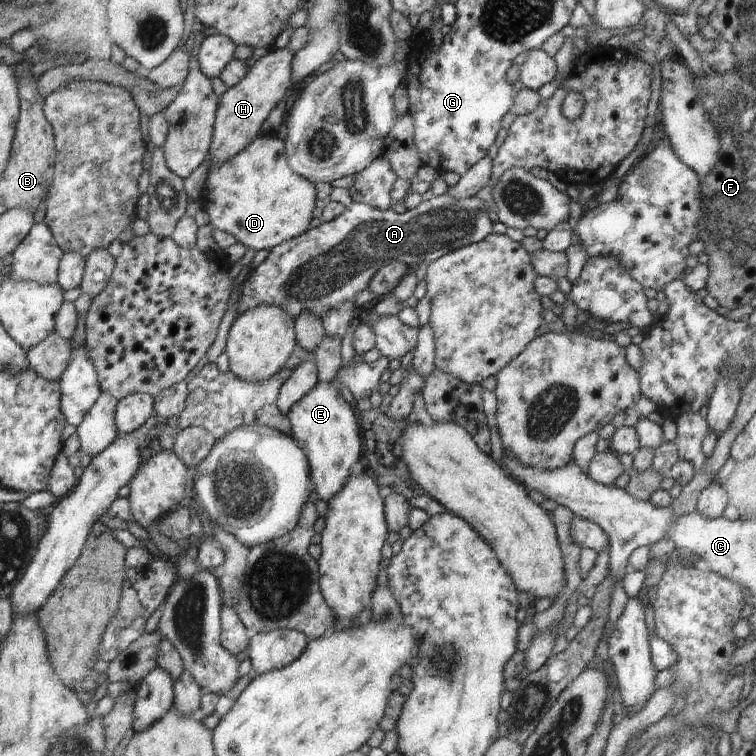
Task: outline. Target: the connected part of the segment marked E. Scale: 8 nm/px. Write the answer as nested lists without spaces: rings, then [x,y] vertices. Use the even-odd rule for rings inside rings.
[[[320,383],[303,396],[287,414],[292,427],[292,436],[304,451],[309,462],[309,471],[313,482],[313,496],[325,502],[334,498],[348,482],[352,474],[350,468],[363,461],[363,438],[361,426],[350,407],[342,397],[340,389],[332,383]]]

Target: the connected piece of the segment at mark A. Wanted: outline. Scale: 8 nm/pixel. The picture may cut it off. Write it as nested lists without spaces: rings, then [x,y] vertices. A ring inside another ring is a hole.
[[[448,193],[433,196],[430,201],[422,201],[415,209],[400,214],[354,203],[346,207],[338,218],[323,221],[318,227],[308,229],[300,236],[269,250],[266,259],[242,282],[237,316],[258,305],[270,305],[284,310],[294,320],[304,312],[322,318],[324,313],[341,304],[355,304],[356,294],[369,288],[370,281],[383,266],[391,262],[403,262],[410,268],[417,268],[422,262],[431,263],[449,252],[486,238],[492,233],[493,222],[488,217],[489,211],[482,210],[484,205],[484,201],[478,197],[455,199]]]

